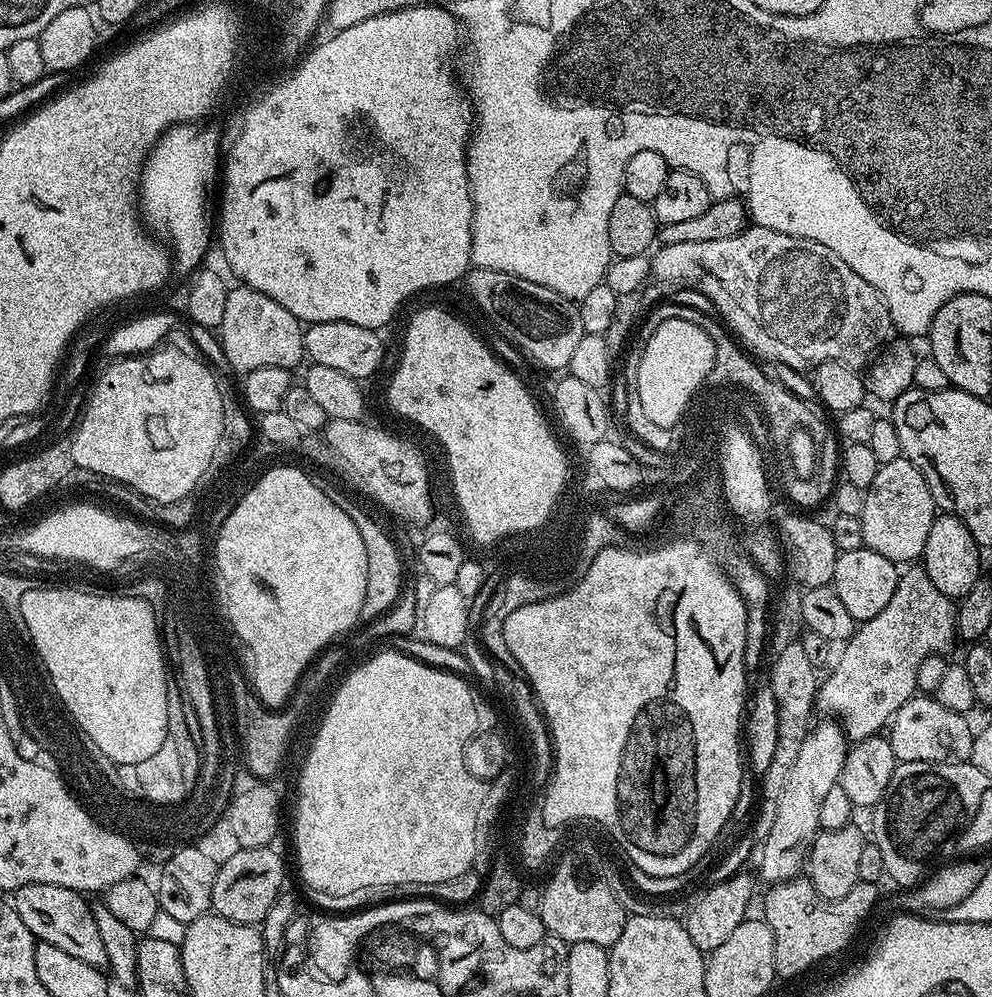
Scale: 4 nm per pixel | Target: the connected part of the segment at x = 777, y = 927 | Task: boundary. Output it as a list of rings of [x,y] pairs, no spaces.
[[[807,878],[784,880],[767,890],[762,918],[774,934],[774,966],[780,978],[800,976],[819,960],[842,951],[859,930],[860,923],[867,918],[868,911],[875,906],[878,892],[875,884],[858,883],[854,890],[850,890],[850,894],[846,894],[846,898],[824,900]]]

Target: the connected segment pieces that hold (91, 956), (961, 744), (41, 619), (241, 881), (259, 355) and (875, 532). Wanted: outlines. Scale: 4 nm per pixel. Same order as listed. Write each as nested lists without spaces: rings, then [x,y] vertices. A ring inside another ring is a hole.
[[[27,884],[15,889],[13,896],[16,897],[11,897],[10,903],[18,918],[26,922],[26,930],[30,930],[39,943],[58,946],[58,950],[82,962],[90,962],[95,968],[103,969],[107,965],[106,950],[102,946],[102,938],[98,938],[98,925],[94,923],[92,904],[84,901],[87,899],[81,893],[66,886]]]
[[[913,694],[890,721],[886,735],[897,761],[955,760],[964,762],[972,755],[974,728],[968,725],[969,717],[963,712],[946,710],[928,694]]]
[[[51,586],[30,594],[26,598],[24,613],[30,625],[30,635],[36,636],[52,688],[65,711],[106,758],[117,766],[135,766],[150,758],[150,754],[155,754],[166,738],[166,676],[169,669],[160,664],[156,632],[152,632],[152,612],[148,612],[148,608],[142,603],[124,600],[119,594],[95,596],[90,591],[76,586]]]
[[[272,846],[239,848],[232,858],[217,867],[211,906],[215,915],[239,924],[259,926],[264,923],[274,898],[278,898],[285,887],[284,860],[274,849]]]
[[[229,287],[226,311],[218,329],[218,337],[229,360],[229,369],[237,374],[258,370],[262,366],[292,370],[299,360],[305,359],[304,328],[301,321],[290,314],[286,306],[278,306],[274,298],[266,298],[266,294],[253,288]]]
[[[901,456],[893,462],[881,464],[871,485],[865,489],[859,516],[864,545],[897,564],[913,563],[923,555],[930,526],[937,514],[929,484],[912,462]]]

